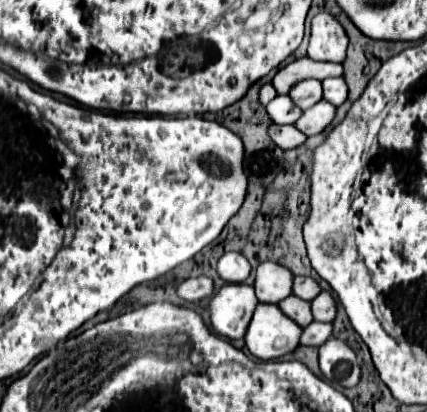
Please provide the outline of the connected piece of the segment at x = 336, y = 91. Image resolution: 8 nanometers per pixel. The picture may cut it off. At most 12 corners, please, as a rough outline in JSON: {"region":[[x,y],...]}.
{"region":[[344,78],[322,80],[324,100],[340,106],[348,96]]}

